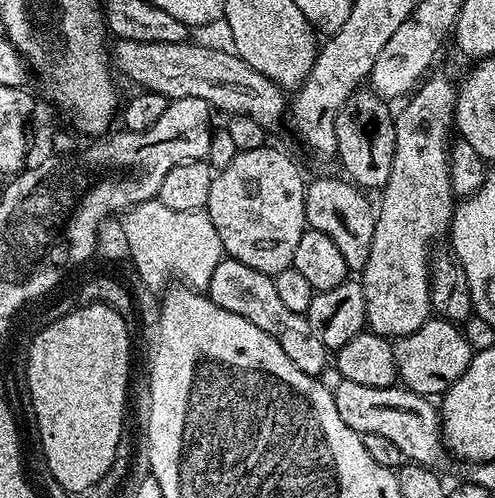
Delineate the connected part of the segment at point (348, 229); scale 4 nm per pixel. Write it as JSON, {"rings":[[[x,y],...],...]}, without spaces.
{"rings":[[[345,179],[316,180],[307,185],[304,193],[304,219],[308,228],[326,234],[326,238],[338,246],[342,258],[346,258],[349,273],[363,273],[370,258],[370,242],[374,242],[374,226],[377,213],[374,204],[367,200],[365,193]]]}

